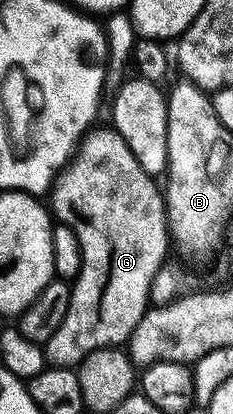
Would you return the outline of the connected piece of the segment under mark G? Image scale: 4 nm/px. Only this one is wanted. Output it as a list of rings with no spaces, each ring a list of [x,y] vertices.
[[[93,128],[86,133],[81,139],[74,155],[65,163],[64,170],[53,180],[51,187],[51,199],[53,198],[53,206],[51,205],[51,214],[60,225],[71,228],[71,232],[75,232],[75,236],[81,245],[81,270],[78,272],[75,281],[71,286],[71,304],[67,308],[67,316],[63,316],[63,324],[59,324],[59,329],[55,331],[55,336],[51,336],[51,340],[43,343],[45,351],[45,361],[49,366],[68,366],[77,368],[81,361],[96,349],[107,349],[109,347],[120,347],[122,344],[128,343],[131,332],[135,328],[135,324],[139,324],[139,320],[145,315],[151,303],[149,293],[151,292],[152,281],[155,280],[156,274],[166,265],[165,253],[170,253],[171,239],[169,237],[169,222],[165,219],[165,196],[160,185],[155,183],[154,175],[143,172],[143,168],[139,164],[139,160],[135,160],[135,156],[131,152],[131,148],[127,148],[127,144],[123,140],[123,136],[119,136],[119,132],[112,128],[106,130],[97,130]]]

